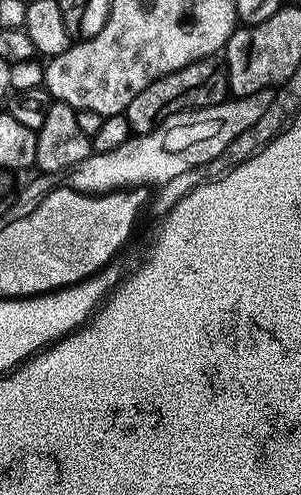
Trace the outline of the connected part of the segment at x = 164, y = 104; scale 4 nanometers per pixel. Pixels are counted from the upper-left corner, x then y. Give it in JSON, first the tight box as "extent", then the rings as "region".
{"extent":[124,57,229,134],"region":[[[213,57],[194,61],[178,72],[172,72],[160,80],[153,81],[140,95],[132,99],[124,117],[125,120],[128,119],[133,134],[149,134],[174,114],[223,103],[229,98],[229,90],[228,66],[225,60]]]}

